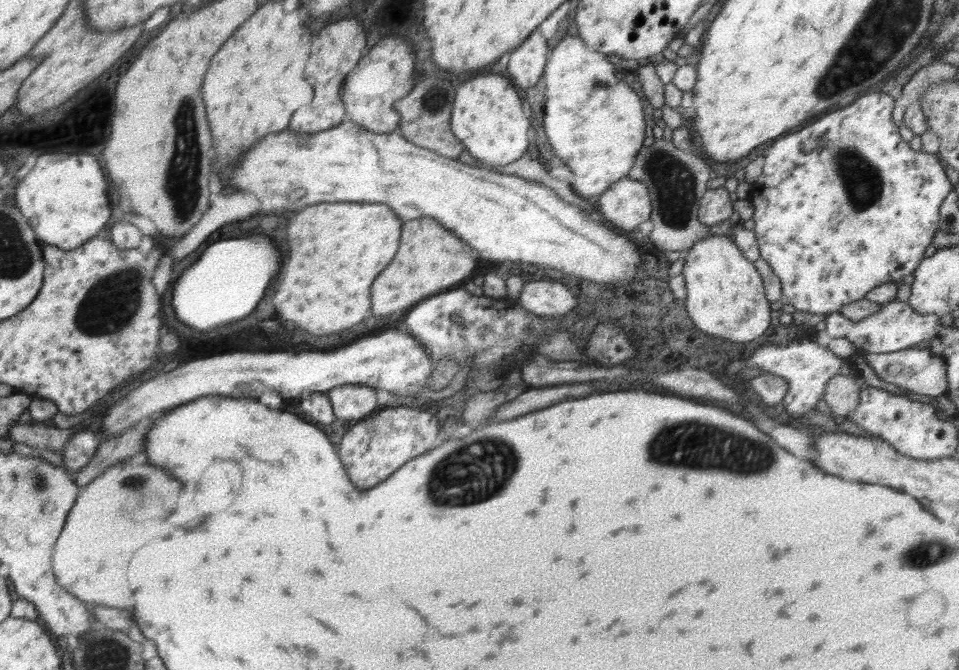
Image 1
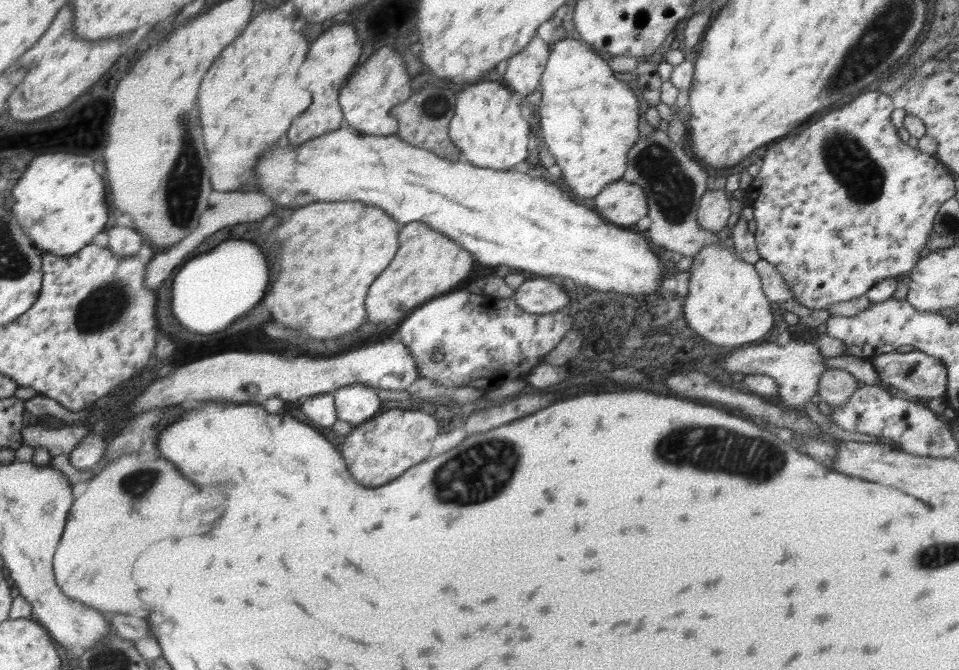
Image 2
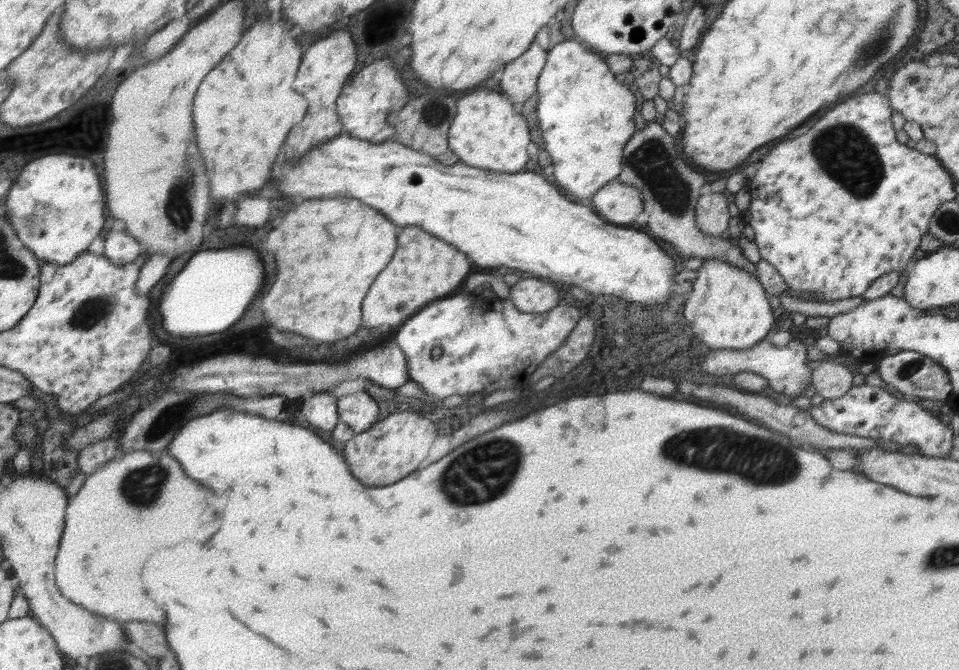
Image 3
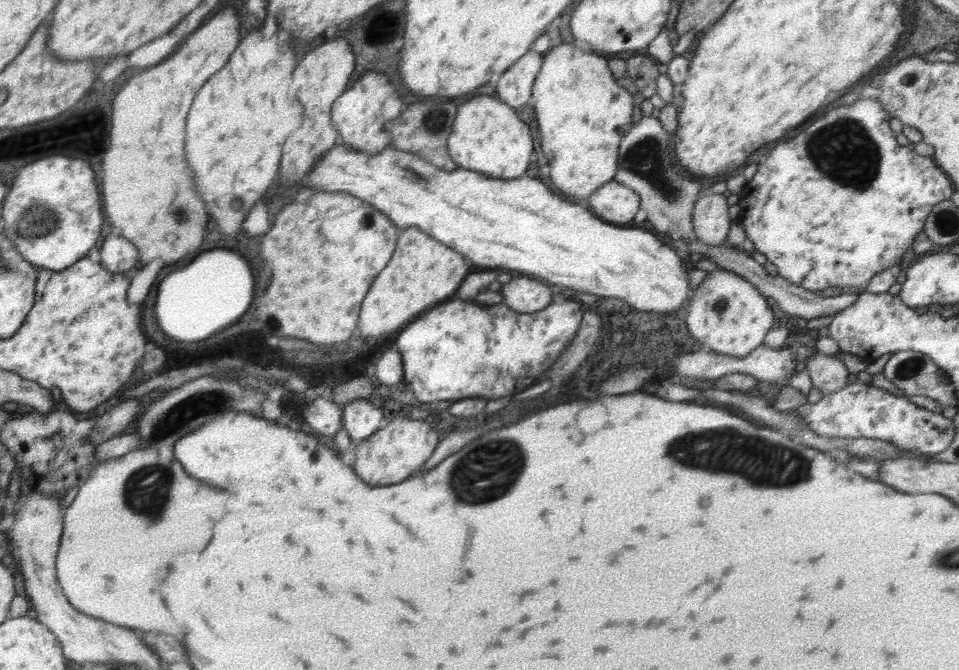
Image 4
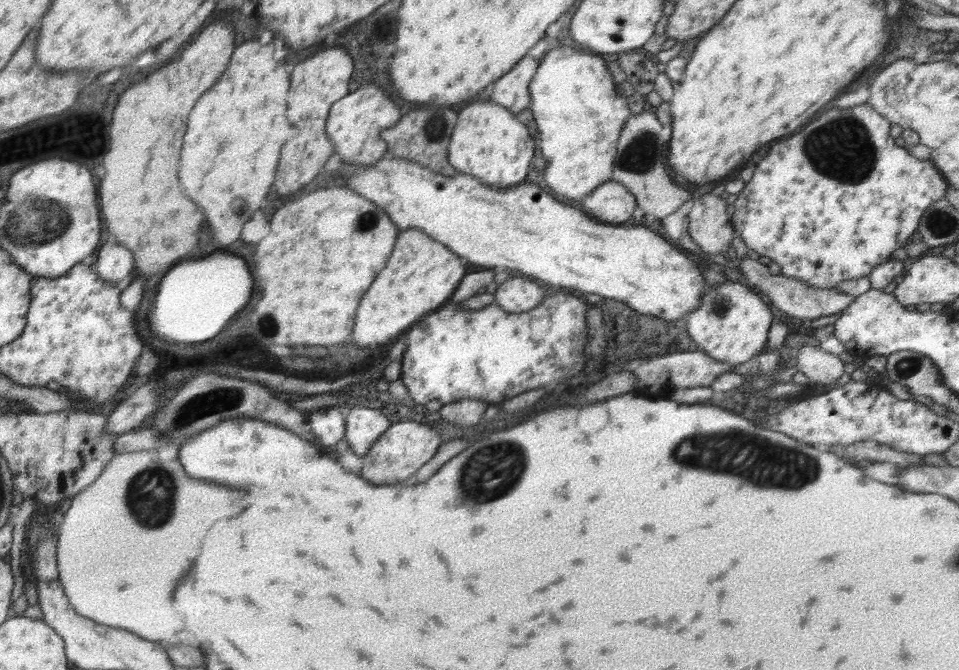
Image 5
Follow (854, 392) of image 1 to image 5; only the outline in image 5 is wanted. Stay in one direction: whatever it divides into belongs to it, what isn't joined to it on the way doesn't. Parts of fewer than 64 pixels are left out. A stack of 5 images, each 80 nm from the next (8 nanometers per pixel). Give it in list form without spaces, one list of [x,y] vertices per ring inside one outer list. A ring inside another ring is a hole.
[[[804,346],[798,350],[796,355],[796,367],[802,374],[808,377],[811,384],[828,386],[836,382],[844,374],[844,363],[838,358],[838,355],[824,352],[819,346]]]

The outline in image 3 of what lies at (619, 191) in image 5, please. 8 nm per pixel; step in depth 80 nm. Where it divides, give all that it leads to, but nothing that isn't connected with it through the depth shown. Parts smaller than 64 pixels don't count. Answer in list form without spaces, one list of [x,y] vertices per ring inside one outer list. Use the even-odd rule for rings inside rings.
[[[618,180],[606,183],[592,196],[594,212],[600,212],[606,220],[614,224],[630,224],[643,211],[642,193],[632,185]]]

